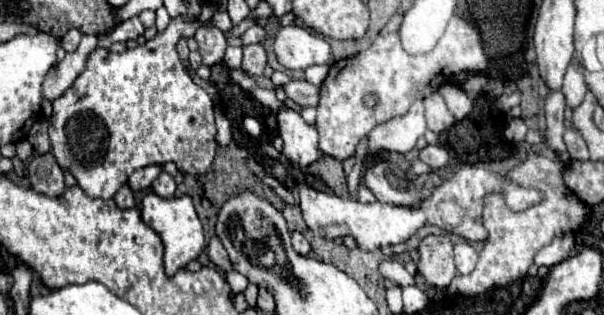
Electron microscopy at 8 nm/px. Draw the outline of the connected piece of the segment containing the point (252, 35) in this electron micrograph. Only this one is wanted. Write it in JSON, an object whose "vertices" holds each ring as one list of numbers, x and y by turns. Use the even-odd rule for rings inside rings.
{"vertices":[[259,25,247,29,247,31,241,35,243,45,251,45,251,43,265,43,267,37,269,37,269,33,266,34,265,29,259,27]]}

